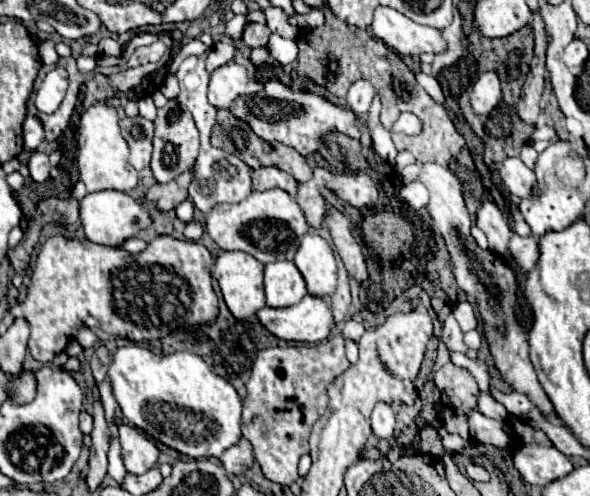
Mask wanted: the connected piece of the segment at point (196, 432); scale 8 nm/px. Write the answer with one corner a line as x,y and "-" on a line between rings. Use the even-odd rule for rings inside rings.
139,345
119,347
109,365
107,379
129,423
143,429
153,439
163,441
171,449
177,449
181,455
191,459
211,455
221,457
221,451
229,449
233,443
237,443
237,439
241,439
241,397
237,395
235,387
227,379
215,375
199,355
187,351
155,355
-
165,403
187,411
165,407
-
189,411
199,415
189,415
-
201,415
211,421
211,429

